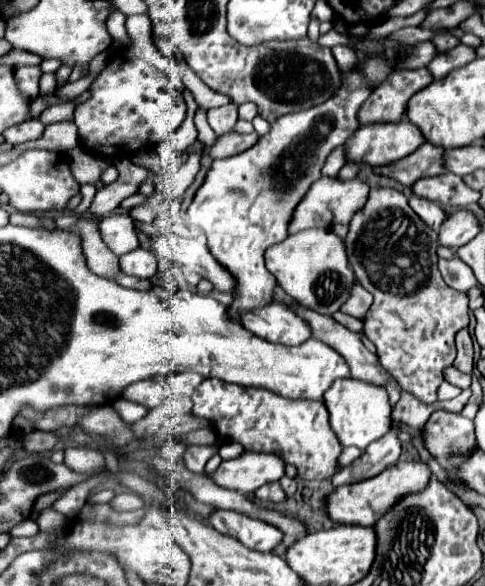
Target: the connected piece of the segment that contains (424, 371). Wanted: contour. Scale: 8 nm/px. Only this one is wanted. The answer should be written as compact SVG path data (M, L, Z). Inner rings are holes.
M389 187L369 191L365 207L353 215L345 237L355 279L375 299L363 319L365 335L377 347L381 367L425 405L437 401L443 369L455 359L455 335L469 325L467 295L443 281L437 269L437 245L437 233L417 217L403 193Z

